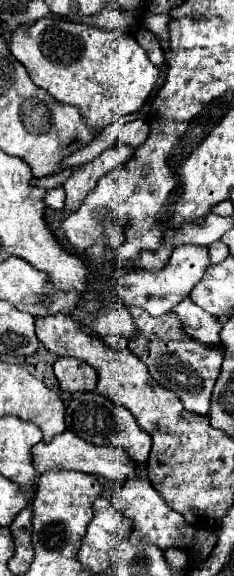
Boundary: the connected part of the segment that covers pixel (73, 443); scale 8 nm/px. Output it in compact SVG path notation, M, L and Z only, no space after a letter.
M70 430L56 434L52 438L52 442L36 444L32 448L32 464L34 464L38 476L42 476L44 472L50 472L50 470L76 470L76 472L84 472L84 474L92 474L92 476L104 476L104 478L120 480L126 476L134 476L134 472L136 472L134 462L130 458L126 458L126 452L122 448L88 444Z

